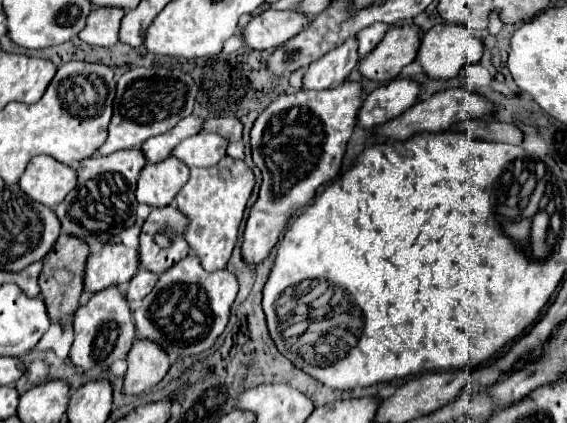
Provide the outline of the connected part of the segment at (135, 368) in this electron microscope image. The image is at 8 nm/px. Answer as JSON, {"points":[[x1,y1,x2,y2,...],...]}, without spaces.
{"points":[[135,340,131,352,127,354,125,386,127,394,139,394,155,386,169,370,167,352,153,340]]}

